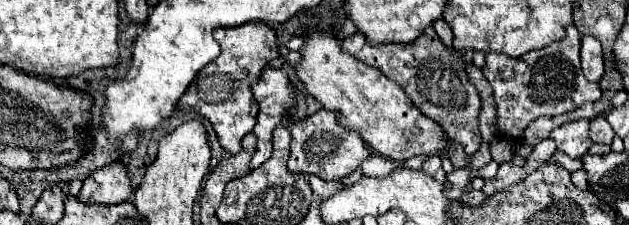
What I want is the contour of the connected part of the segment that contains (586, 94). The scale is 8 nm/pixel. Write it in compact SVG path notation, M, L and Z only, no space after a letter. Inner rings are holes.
M570 26L566 28L566 38L554 42L546 48L528 52L518 60L502 54L486 54L486 64L482 74L494 90L496 102L496 126L498 134L508 142L522 142L526 126L540 116L562 116L584 102L600 100L600 86L584 78L580 68L580 32Z

